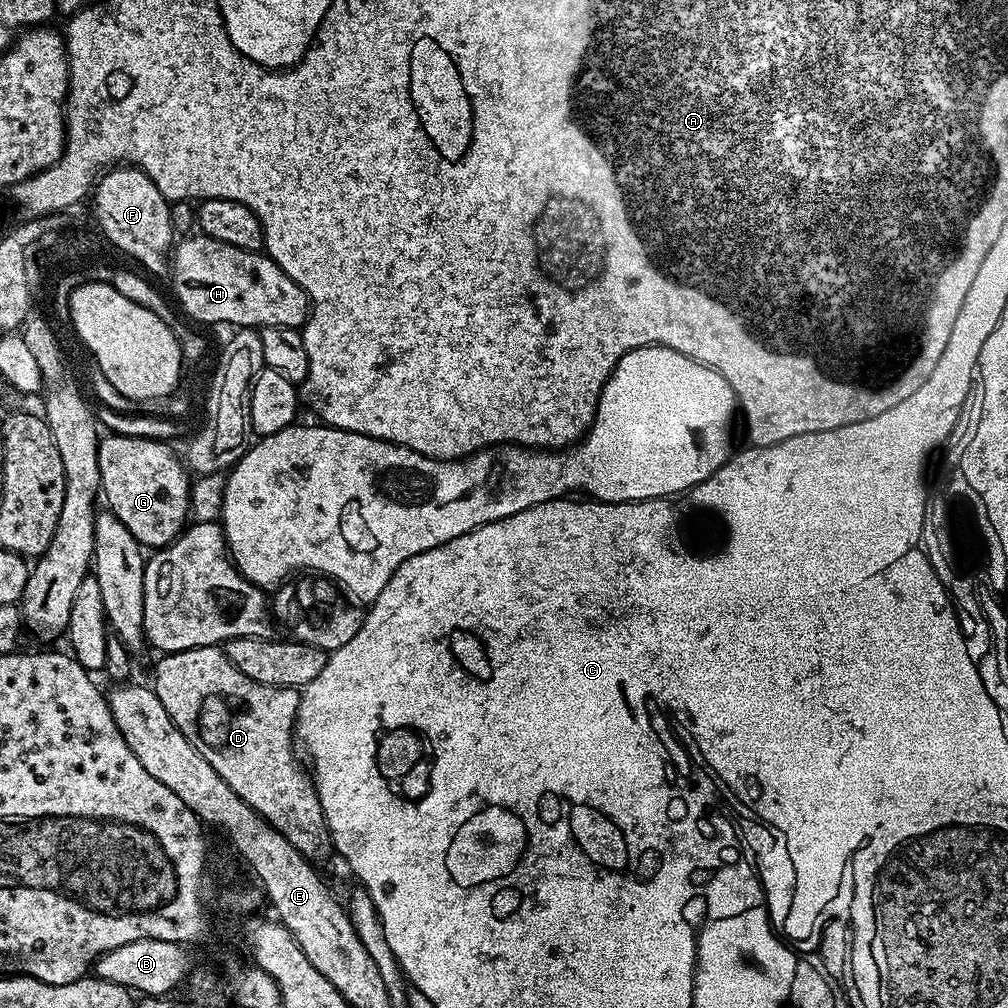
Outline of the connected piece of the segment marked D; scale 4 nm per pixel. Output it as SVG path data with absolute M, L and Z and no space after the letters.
M220 646L169 652L159 659L156 664L155 694L162 706L166 706L166 714L170 714L174 726L182 730L198 754L202 754L202 758L218 770L230 790L234 790L259 816L263 816L265 822L274 826L274 830L281 832L294 850L313 862L324 860L328 855L331 857L334 852L332 836L328 832L322 802L316 793L316 781L296 757L294 733L296 715L300 710L300 692L294 688L266 686L262 682L254 682L254 678L246 678L246 674L234 666Z

